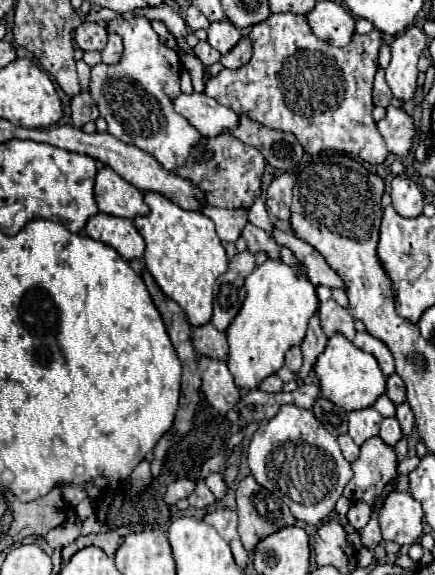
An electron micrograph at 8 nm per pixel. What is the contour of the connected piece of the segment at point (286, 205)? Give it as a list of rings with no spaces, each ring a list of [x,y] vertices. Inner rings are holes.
[[[281,174],[271,182],[271,186],[267,188],[267,200],[265,200],[271,216],[275,216],[279,220],[291,218],[293,184],[295,184],[295,180],[291,174]]]

